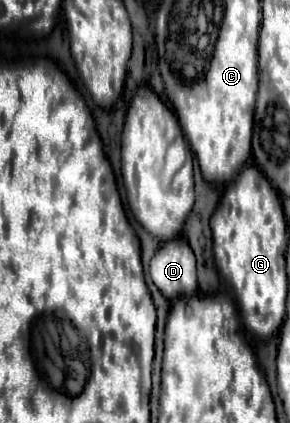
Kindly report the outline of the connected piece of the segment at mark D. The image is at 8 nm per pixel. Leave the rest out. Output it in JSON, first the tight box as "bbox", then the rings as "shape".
{"bbox":[151,237,197,299],"shape":[[[185,237],[161,243],[151,259],[151,279],[167,299],[193,295],[197,291],[195,255]]]}

